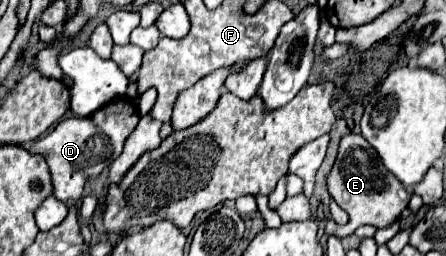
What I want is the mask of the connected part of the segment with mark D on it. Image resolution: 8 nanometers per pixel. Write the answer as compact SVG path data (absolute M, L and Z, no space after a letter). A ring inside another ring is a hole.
M117 98L103 106L99 112L95 112L93 116L87 118L73 116L61 120L53 128L53 132L35 140L29 150L45 156L53 178L53 196L69 206L75 204L83 194L85 182L89 178L97 178L105 168L111 166L111 160L115 160L123 152L125 138L137 126L137 122L139 122L137 106L129 98Z

